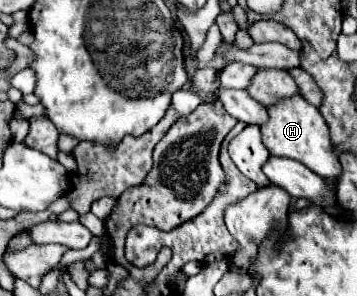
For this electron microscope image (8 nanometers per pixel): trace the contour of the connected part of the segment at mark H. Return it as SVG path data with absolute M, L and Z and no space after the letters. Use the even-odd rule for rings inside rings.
M295 95L267 107L267 113L269 113L269 119L267 123L261 125L261 133L263 133L263 143L271 151L271 155L295 159L321 177L331 177L331 179L339 177L341 165L333 153L327 123L323 121L317 107L307 103L301 95Z

